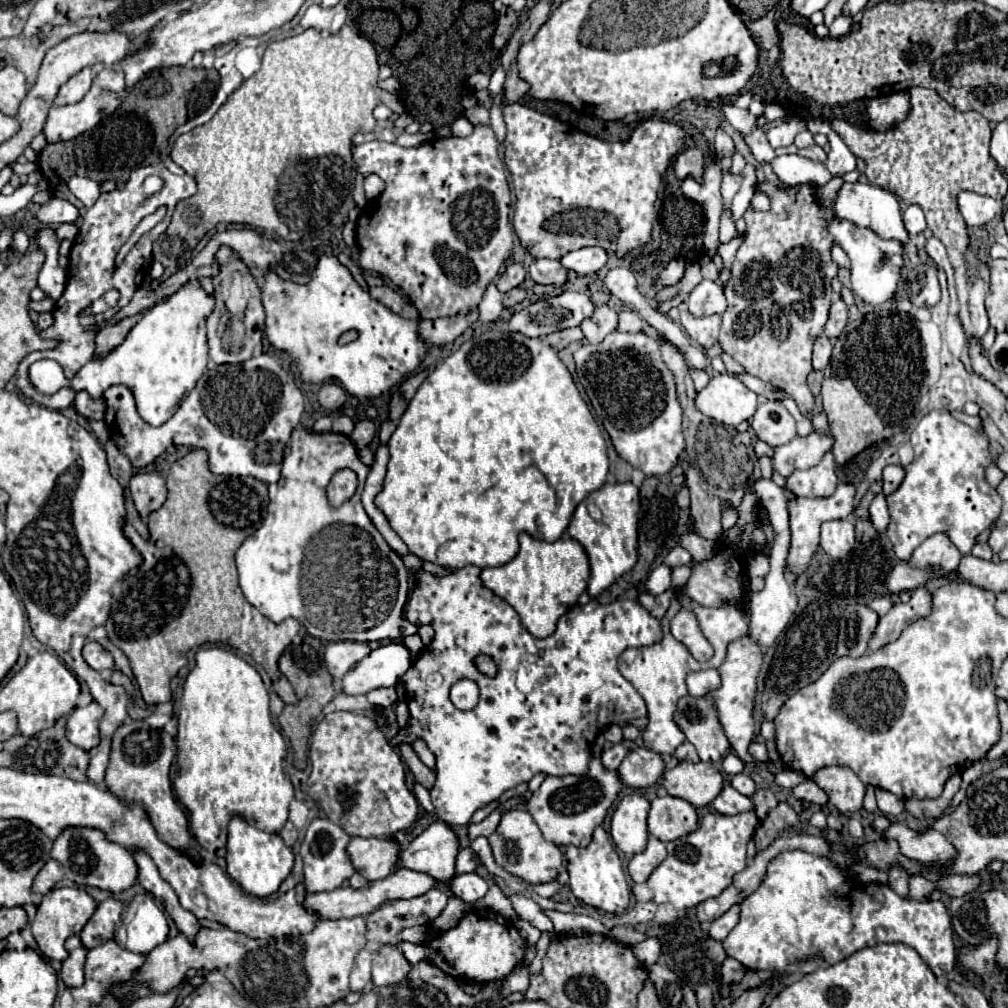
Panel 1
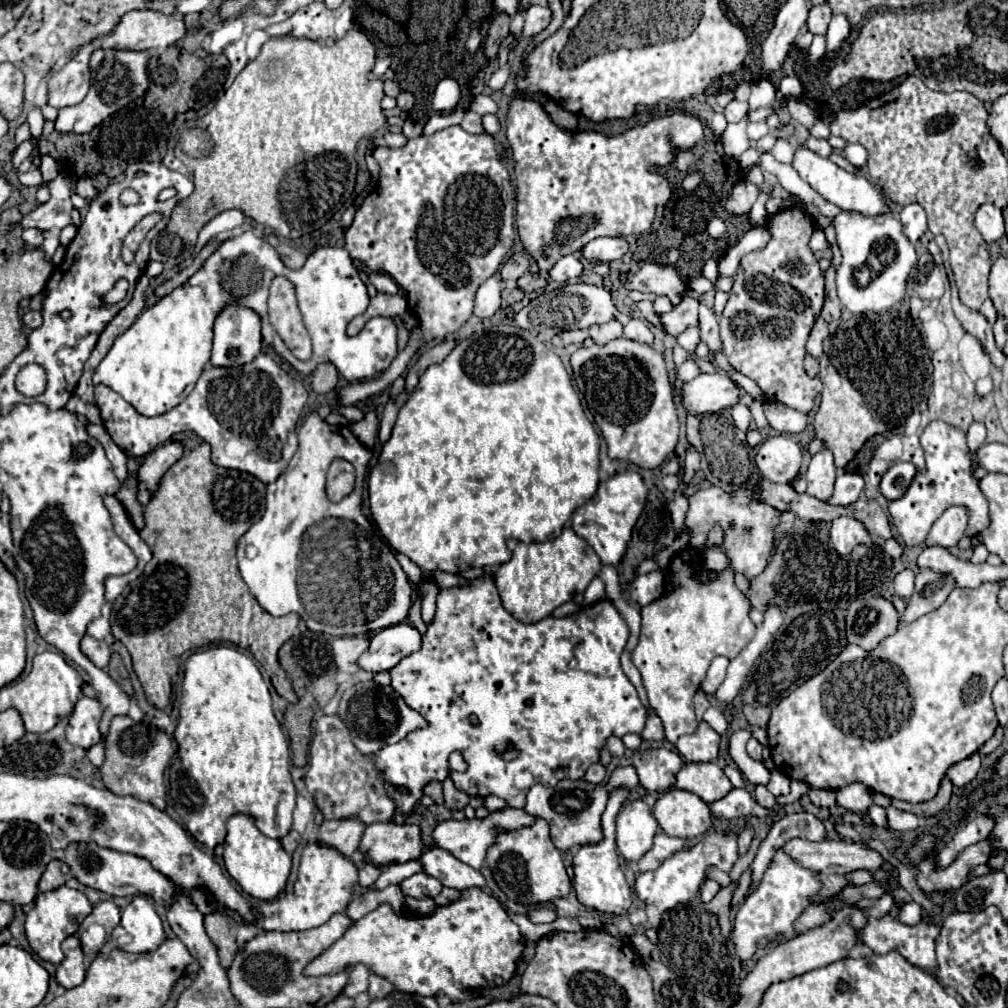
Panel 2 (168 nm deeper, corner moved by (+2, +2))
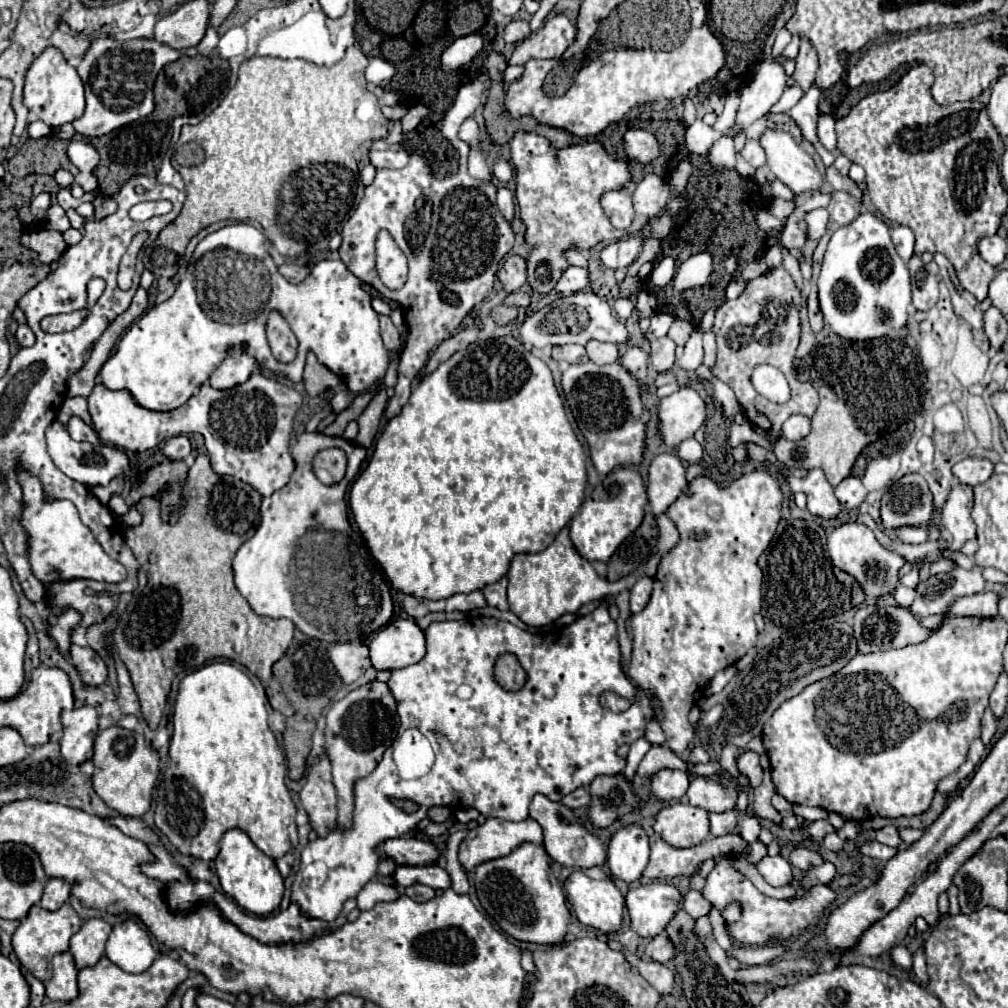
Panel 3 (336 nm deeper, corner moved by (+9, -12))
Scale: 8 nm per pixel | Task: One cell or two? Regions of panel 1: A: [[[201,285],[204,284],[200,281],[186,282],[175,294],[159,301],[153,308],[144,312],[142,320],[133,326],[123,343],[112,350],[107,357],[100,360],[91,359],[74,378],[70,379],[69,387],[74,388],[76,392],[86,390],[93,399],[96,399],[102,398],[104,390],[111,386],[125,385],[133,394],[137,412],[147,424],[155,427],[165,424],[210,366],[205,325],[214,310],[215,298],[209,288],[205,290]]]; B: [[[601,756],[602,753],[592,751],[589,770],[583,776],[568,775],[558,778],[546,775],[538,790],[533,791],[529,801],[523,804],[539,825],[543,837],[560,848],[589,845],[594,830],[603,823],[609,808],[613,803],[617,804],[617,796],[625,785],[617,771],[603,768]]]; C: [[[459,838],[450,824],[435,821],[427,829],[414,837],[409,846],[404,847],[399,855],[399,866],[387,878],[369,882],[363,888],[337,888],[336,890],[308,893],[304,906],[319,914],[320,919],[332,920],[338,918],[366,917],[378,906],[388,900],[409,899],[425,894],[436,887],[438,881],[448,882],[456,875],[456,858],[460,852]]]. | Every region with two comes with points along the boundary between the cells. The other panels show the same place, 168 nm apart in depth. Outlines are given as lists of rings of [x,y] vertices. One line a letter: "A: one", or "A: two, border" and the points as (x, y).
A: one
B: one
C: two, border (399, 866), (428, 873), (437, 881)

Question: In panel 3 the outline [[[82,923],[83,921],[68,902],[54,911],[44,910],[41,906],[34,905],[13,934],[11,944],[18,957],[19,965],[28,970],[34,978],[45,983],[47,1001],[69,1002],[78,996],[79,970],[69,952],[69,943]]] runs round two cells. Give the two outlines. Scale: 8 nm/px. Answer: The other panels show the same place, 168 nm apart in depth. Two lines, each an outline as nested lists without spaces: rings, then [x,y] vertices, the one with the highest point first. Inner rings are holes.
[[[68,902],[54,911],[44,910],[39,905],[32,906],[26,918],[16,928],[11,939],[12,948],[18,957],[19,965],[28,970],[34,978],[46,983],[52,978],[53,956],[69,951],[70,939],[78,932],[82,923],[83,921]]]
[[[69,951],[52,958],[52,978],[45,983],[47,1001],[69,1002],[78,996],[77,974],[74,958]]]

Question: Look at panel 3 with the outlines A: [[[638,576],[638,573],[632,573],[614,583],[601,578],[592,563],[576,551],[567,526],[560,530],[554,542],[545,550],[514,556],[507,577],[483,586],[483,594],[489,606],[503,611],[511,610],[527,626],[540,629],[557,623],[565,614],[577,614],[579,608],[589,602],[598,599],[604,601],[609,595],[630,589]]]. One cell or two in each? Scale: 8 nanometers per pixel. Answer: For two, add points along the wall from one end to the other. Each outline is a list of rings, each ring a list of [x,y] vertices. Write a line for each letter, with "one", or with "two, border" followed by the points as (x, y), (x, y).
A: two, border (507, 577), (506, 599), (509, 609)

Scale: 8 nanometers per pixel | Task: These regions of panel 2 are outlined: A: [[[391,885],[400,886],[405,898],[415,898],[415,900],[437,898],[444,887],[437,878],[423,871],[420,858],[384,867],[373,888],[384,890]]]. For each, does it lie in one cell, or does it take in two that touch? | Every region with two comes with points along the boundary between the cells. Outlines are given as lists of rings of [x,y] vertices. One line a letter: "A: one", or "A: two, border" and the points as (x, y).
A: two, border (423, 871), (413, 873), (397, 884)

